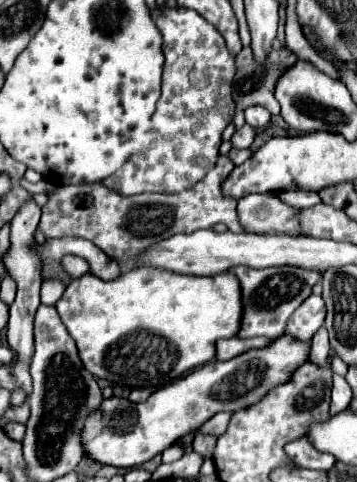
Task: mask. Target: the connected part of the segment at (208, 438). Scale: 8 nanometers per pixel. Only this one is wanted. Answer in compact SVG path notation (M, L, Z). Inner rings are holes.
M195 434L195 440L193 440L193 450L199 452L201 456L205 458L211 458L213 456L213 448L215 448L215 442L217 442L217 436L211 436L211 434Z

